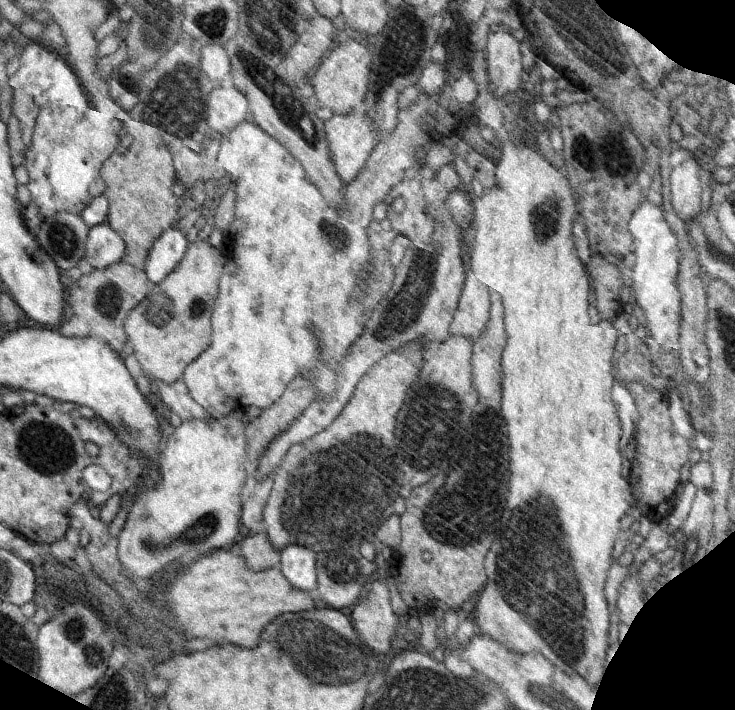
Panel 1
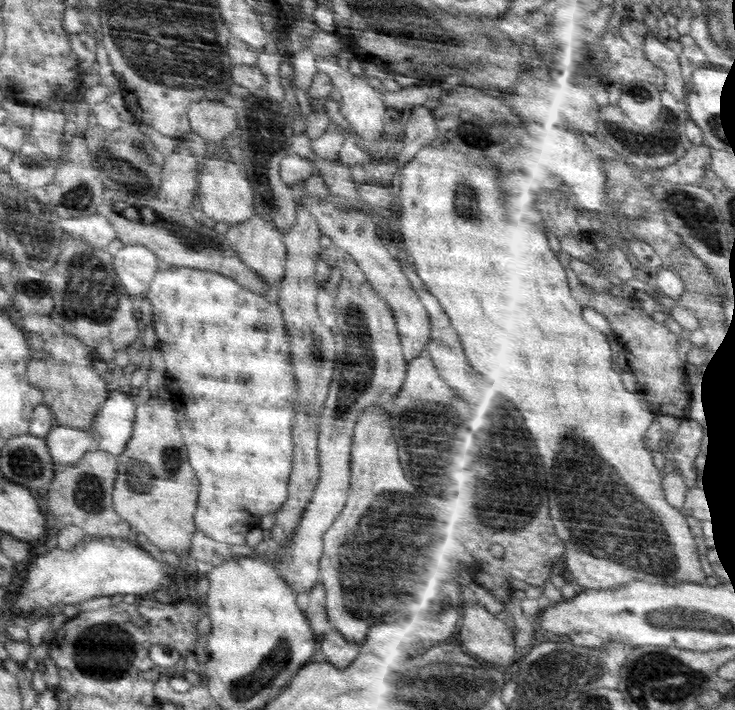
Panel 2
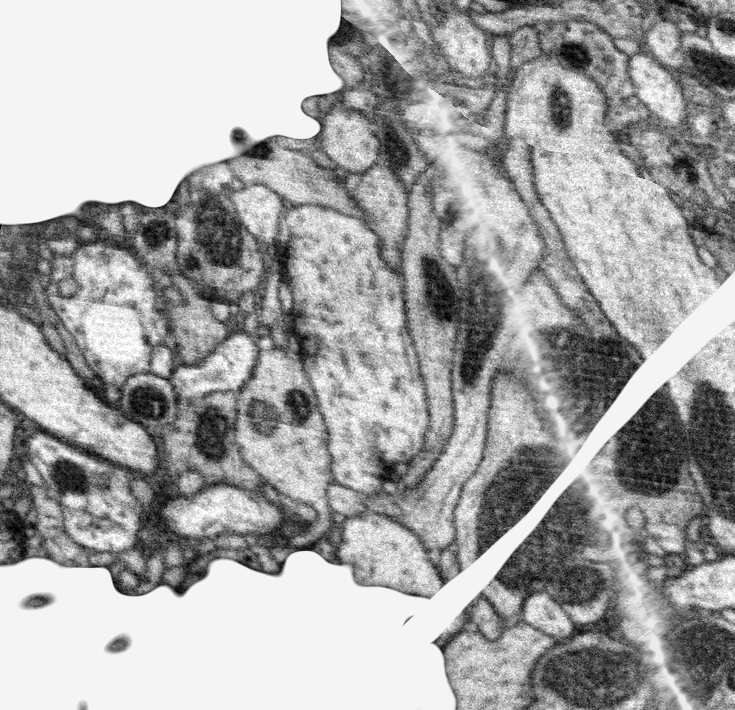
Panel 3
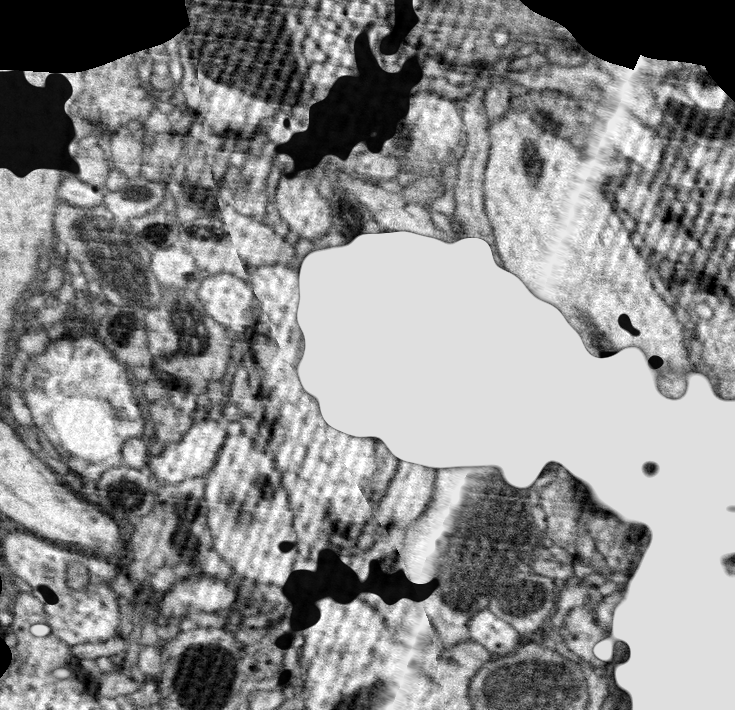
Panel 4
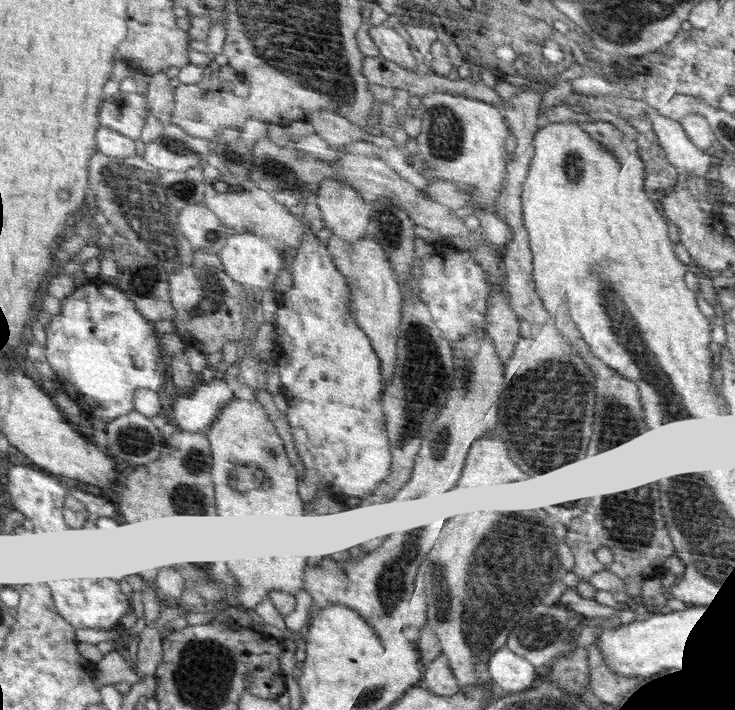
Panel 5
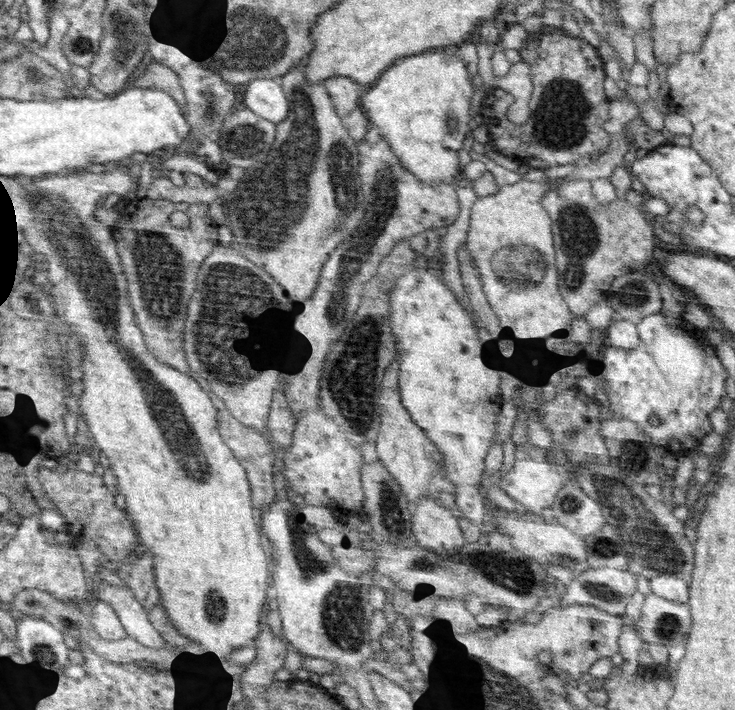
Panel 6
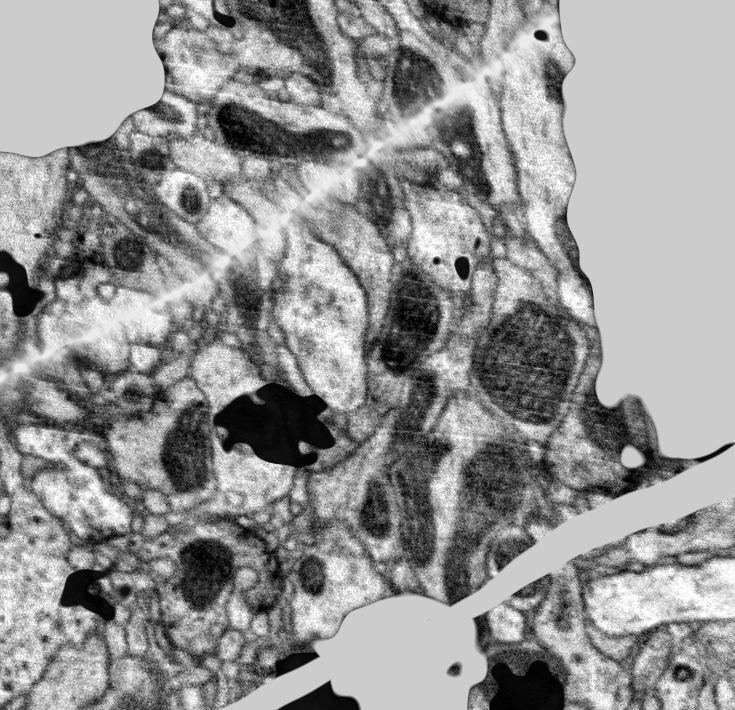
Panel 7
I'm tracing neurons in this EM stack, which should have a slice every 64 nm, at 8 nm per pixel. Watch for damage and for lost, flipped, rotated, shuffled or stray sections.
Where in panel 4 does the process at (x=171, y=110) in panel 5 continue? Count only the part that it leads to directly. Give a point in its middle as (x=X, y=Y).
(x=128, y=154)

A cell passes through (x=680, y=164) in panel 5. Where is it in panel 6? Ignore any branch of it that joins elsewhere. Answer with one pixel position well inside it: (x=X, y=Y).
(x=132, y=615)

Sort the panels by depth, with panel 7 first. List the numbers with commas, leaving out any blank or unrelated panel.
7, 6, 5, 4, 3, 2, 1

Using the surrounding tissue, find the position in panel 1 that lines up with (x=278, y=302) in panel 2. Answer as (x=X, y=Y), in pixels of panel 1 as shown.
(x=335, y=209)

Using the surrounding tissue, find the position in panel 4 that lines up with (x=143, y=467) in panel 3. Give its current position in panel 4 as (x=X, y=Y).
(x=119, y=560)

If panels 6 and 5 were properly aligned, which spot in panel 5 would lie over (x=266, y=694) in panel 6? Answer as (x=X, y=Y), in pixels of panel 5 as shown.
(x=526, y=70)

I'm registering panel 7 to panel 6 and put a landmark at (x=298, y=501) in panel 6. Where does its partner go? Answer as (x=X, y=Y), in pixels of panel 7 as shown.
(x=472, y=196)

